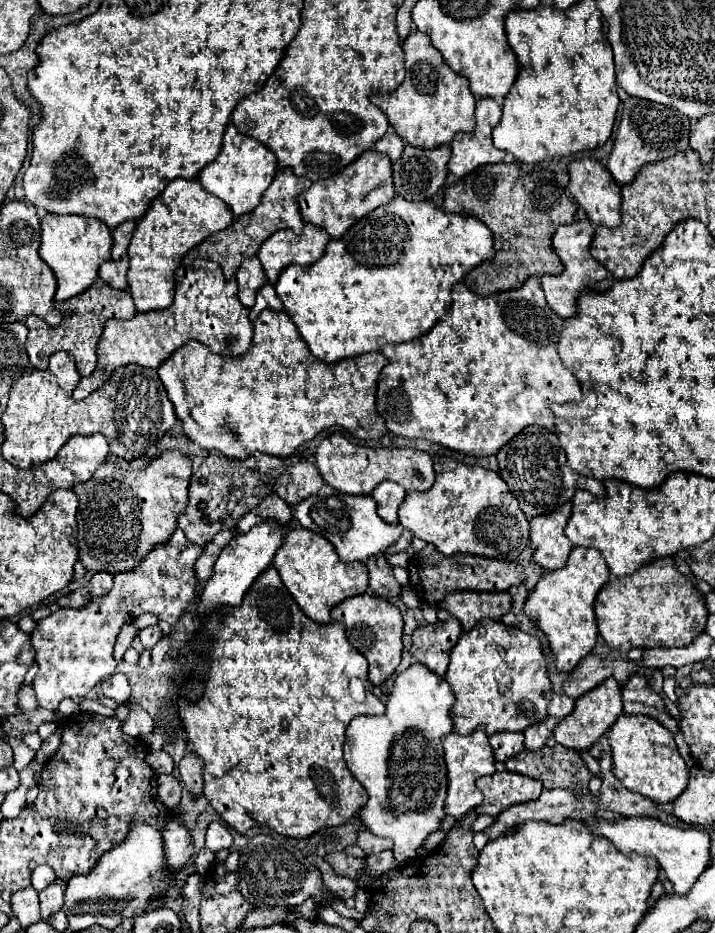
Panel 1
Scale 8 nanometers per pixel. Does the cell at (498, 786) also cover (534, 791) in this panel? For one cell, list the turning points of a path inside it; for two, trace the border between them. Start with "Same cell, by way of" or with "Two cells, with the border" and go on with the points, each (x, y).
Same cell, by way of (501, 787), (516, 796)

